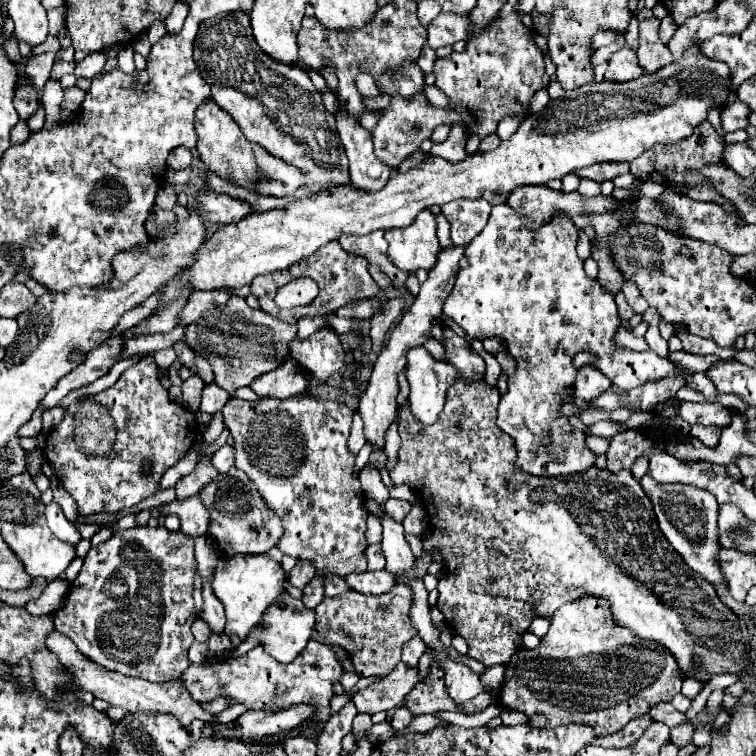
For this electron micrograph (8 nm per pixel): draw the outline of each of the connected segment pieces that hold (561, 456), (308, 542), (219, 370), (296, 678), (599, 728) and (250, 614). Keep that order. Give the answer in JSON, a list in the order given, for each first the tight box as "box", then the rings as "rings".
[{"box":[444,204,684,476],"rings":[[[496,204],[492,206],[492,214],[490,214],[490,220],[488,224],[484,226],[484,230],[468,244],[466,248],[466,258],[470,260],[470,266],[468,268],[462,268],[460,274],[458,274],[458,280],[456,280],[456,286],[452,290],[452,294],[448,296],[448,300],[444,302],[444,314],[454,320],[464,332],[466,336],[470,338],[478,338],[482,340],[482,336],[498,336],[506,342],[506,350],[516,358],[516,372],[512,376],[508,376],[508,394],[504,394],[500,398],[500,406],[498,406],[498,426],[510,434],[514,440],[516,440],[516,448],[518,448],[518,458],[516,458],[516,468],[522,470],[522,472],[528,472],[528,474],[534,474],[534,476],[560,476],[560,474],[572,474],[572,472],[580,472],[580,470],[586,470],[588,466],[594,464],[594,454],[586,448],[584,444],[584,432],[582,430],[576,430],[568,424],[568,416],[560,416],[558,414],[558,408],[562,404],[562,394],[566,388],[574,386],[574,380],[576,380],[576,368],[572,366],[572,358],[582,352],[582,350],[590,350],[598,356],[598,362],[596,362],[596,368],[600,368],[616,386],[624,388],[624,390],[632,390],[640,384],[644,384],[646,380],[660,380],[660,378],[666,378],[670,374],[684,374],[674,362],[670,362],[668,358],[660,358],[656,352],[652,350],[646,350],[646,352],[630,352],[630,350],[620,350],[620,348],[614,348],[614,334],[616,334],[616,328],[620,326],[620,316],[618,316],[618,310],[616,310],[616,304],[614,304],[614,296],[608,294],[600,284],[598,280],[592,280],[586,276],[584,272],[584,266],[582,266],[582,260],[576,256],[576,240],[578,240],[578,228],[574,226],[572,218],[564,212],[560,214],[552,214],[552,218],[536,228],[530,228],[528,226],[528,218],[522,216],[522,214],[516,214],[516,210],[512,210],[512,206],[506,206],[506,204]]]},{"box":[222,394,368,576],"rings":[[[300,394],[300,396],[292,396],[286,400],[280,398],[258,398],[254,402],[248,400],[238,400],[238,398],[230,398],[222,410],[224,414],[224,424],[228,426],[232,438],[234,438],[234,454],[236,454],[236,468],[244,470],[252,482],[256,484],[256,488],[260,490],[262,498],[268,502],[268,506],[282,518],[284,522],[284,536],[278,542],[278,548],[288,554],[294,556],[298,560],[312,560],[316,564],[316,572],[324,572],[324,574],[338,574],[338,576],[346,576],[352,570],[366,570],[366,558],[364,558],[364,548],[366,548],[366,518],[368,518],[368,510],[364,508],[364,494],[362,494],[362,486],[360,486],[360,478],[356,472],[356,454],[350,452],[348,448],[348,436],[350,436],[350,426],[352,426],[352,410],[342,404],[342,402],[322,402],[316,400],[308,394]]]},{"box":[184,296,296,396],"rings":[[[232,296],[224,306],[204,312],[200,320],[186,326],[184,334],[184,342],[198,358],[204,358],[212,366],[216,382],[220,388],[228,390],[230,396],[236,388],[248,386],[252,378],[280,366],[280,362],[284,362],[284,358],[290,354],[290,342],[294,338],[296,326],[286,326],[286,322],[272,318],[264,310],[250,308],[240,296]]]},{"box":[182,640,344,738],"rings":[[[310,640],[306,650],[296,656],[290,664],[276,662],[262,646],[252,648],[244,656],[228,656],[222,662],[200,662],[190,664],[188,670],[182,674],[186,690],[198,702],[212,702],[216,698],[226,698],[230,706],[244,704],[246,710],[262,710],[266,714],[274,714],[278,710],[296,706],[296,704],[310,704],[314,708],[314,716],[304,720],[300,726],[300,734],[308,738],[316,738],[318,730],[326,724],[332,714],[330,700],[334,696],[334,686],[340,682],[344,668],[338,660],[338,654],[330,644]]]},{"box":[496,596,680,736],"rings":[[[584,596],[556,610],[550,620],[550,630],[546,636],[542,636],[538,648],[522,648],[512,654],[510,662],[506,664],[506,682],[500,688],[496,704],[526,714],[528,724],[534,728],[586,724],[598,736],[608,736],[618,732],[632,718],[648,712],[654,704],[670,702],[674,694],[680,692],[680,686],[680,668],[664,646],[656,646],[656,642],[642,642],[640,638],[632,636],[628,628],[618,628],[612,620],[606,598]]]},{"box":[214,554,288,646],"rings":[[[258,554],[258,556],[240,556],[240,558],[224,558],[220,556],[216,576],[214,576],[214,594],[222,600],[226,608],[226,634],[230,636],[232,644],[238,646],[248,632],[264,618],[266,610],[278,600],[280,594],[286,592],[286,582],[288,574],[282,570],[282,564],[272,560],[268,554]]]}]

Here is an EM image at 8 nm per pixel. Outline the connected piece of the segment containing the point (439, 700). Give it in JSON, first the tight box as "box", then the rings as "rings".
{"box":[406,662,462,714],"rings":[[[438,662],[430,664],[430,672],[412,688],[412,694],[406,698],[406,706],[414,714],[430,714],[430,712],[462,712],[460,704],[454,702],[444,688],[444,670]]]}

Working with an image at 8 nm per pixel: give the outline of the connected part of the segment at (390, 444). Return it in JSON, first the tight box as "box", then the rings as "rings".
{"box":[385,415,401,472],"rings":[[[396,415],[396,420],[390,425],[386,432],[385,451],[387,453],[387,462],[385,469],[390,472],[394,468],[398,459],[398,450],[400,448],[401,440],[398,434],[399,417]]]}

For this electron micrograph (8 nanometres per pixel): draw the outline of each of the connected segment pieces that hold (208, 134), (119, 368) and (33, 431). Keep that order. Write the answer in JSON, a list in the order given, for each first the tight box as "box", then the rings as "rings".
[{"box":[196,100,306,198],"rings":[[[208,100],[200,108],[200,112],[196,112],[196,134],[198,134],[196,150],[200,158],[208,164],[208,168],[214,174],[232,184],[250,188],[260,196],[276,196],[276,198],[294,194],[300,186],[306,184],[304,170],[298,170],[296,166],[290,166],[284,160],[266,152],[262,146],[248,142],[244,132],[236,126],[234,118],[230,118],[228,112],[216,106],[214,100]]]},{"box":[58,352,152,408],"rings":[[[146,352],[146,354],[142,354],[137,356],[136,358],[128,358],[126,360],[121,360],[113,365],[113,367],[109,370],[107,374],[100,377],[98,380],[93,382],[92,384],[73,390],[68,393],[58,404],[58,406],[62,406],[63,408],[67,408],[73,401],[76,399],[80,399],[89,395],[94,395],[99,392],[105,391],[108,388],[112,387],[118,378],[130,367],[132,364],[135,364],[140,360],[140,358],[152,355],[150,352]]]},{"box":[20,408,42,436],"rings":[[[36,408],[32,418],[20,428],[20,436],[36,436],[42,430],[42,410]]]}]

